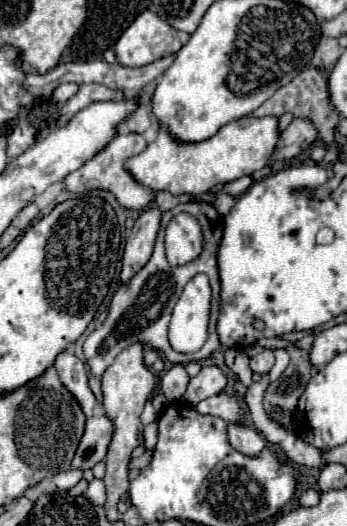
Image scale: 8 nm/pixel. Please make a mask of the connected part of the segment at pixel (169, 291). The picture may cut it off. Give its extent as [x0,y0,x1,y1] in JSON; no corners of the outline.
[84,202,222,378]

